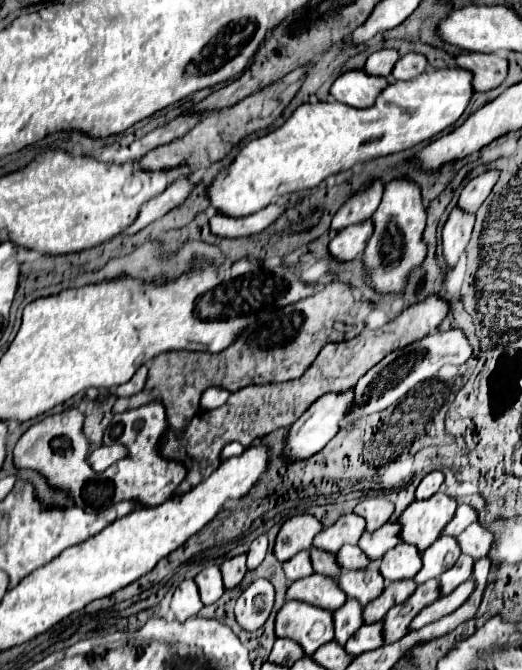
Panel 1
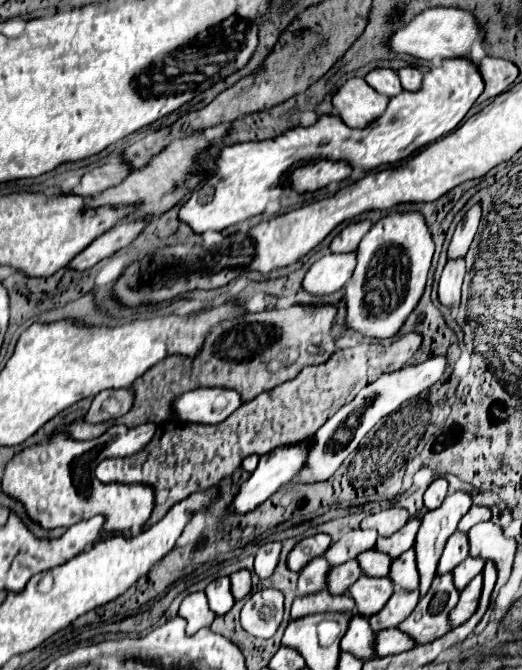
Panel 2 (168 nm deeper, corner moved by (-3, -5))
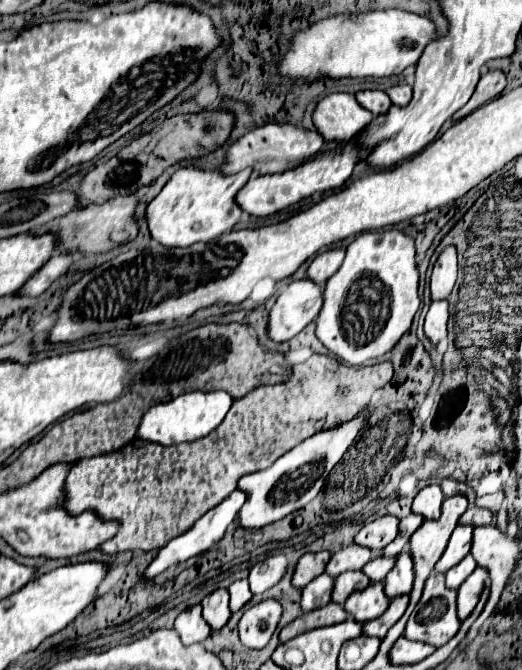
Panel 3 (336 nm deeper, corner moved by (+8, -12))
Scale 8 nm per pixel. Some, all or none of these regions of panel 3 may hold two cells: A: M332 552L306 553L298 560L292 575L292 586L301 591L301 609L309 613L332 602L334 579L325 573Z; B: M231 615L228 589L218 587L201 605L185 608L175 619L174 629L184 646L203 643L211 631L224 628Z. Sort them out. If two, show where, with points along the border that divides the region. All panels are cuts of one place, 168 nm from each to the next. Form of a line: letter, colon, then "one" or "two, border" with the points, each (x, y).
A: two, border (324, 573), (322, 572), (313, 578), (302, 591)
B: two, border (201, 604), (202, 618), (212, 630)

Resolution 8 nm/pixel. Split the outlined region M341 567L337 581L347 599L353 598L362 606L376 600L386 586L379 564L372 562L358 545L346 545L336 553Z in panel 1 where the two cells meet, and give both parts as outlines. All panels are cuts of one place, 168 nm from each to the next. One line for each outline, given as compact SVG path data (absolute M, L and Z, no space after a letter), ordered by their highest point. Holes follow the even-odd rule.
M358 545L341 547L341 551L336 553L336 556L342 572L364 571L364 568L374 564Z
M374 563L364 571L347 571L340 573L338 584L347 599L353 598L362 606L376 600L386 586L379 564Z

